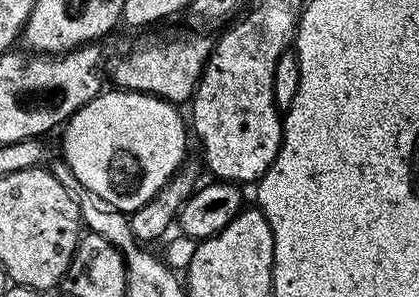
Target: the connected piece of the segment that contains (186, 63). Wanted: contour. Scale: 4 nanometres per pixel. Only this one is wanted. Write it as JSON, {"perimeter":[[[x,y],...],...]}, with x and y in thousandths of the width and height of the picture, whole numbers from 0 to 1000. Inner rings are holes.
{"perimeter":[[[439,114],[432,128],[401,128],[394,141],[344,141],[317,162],[308,182],[296,182],[277,212],[263,222],[263,276],[270,293],[289,303],[317,303],[332,316],[370,316],[413,350],[446,347],[468,313],[468,286],[487,253],[487,222],[496,212],[496,189],[506,178],[508,145],[494,141],[477,114]]]}

